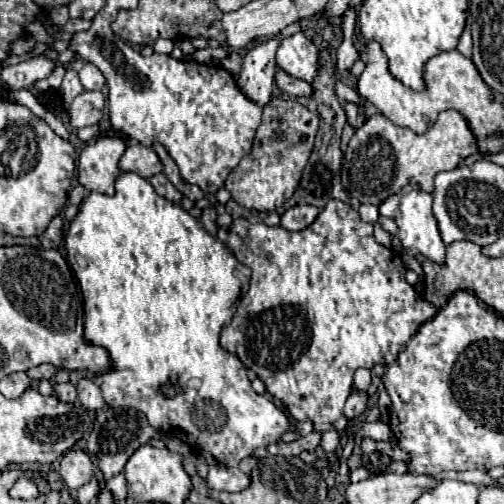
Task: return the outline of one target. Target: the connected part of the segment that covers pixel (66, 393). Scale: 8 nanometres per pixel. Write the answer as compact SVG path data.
M71 381L69 383L55 383L53 393L57 393L57 397L67 403L75 403L75 399L77 399L77 387Z

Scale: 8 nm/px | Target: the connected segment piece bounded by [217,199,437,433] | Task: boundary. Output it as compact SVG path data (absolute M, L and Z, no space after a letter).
M333 199L325 205L325 209L317 215L317 219L303 231L287 231L283 227L267 227L265 223L249 223L247 219L235 219L229 227L221 227L217 233L217 239L221 243L225 243L237 257L239 263L247 265L251 269L251 281L249 281L249 289L247 293L239 299L239 305L235 309L235 315L231 319L231 323L221 331L221 347L231 353L237 355L241 359L241 363L249 369L253 369L257 373L257 377L265 383L267 391L283 405L283 409L289 413L289 417L293 417L295 421L311 421L315 431L329 431L333 429L333 421L341 417L343 413L343 403L349 397L349 391L353 387L353 373L359 367L373 367L373 365L385 365L385 363L393 363L397 359L397 353L401 351L401 347L409 341L409 337L425 323L429 321L435 313L437 307L429 301L425 301L421 295L415 297L415 289L405 281L405 265L399 257L399 253L395 253L393 249L387 249L383 245L379 245L373 237L373 225L371 223L363 223L359 213L339 201Z

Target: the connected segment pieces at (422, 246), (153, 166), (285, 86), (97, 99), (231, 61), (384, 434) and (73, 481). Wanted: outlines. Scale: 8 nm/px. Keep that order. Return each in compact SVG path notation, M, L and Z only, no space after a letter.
M405 185L403 189L389 195L379 205L379 215L389 217L397 223L397 229L399 229L397 235L405 249L417 249L427 259L431 259L435 263L443 263L445 261L445 243L441 241L441 235L437 229L437 219L433 217L433 211L431 211L431 201L433 201L431 195L427 191L423 191L419 185Z
M133 143L127 147L127 151L123 153L123 157L119 161L119 167L121 167L121 171L137 173L143 179L149 179L163 171L163 165L161 165L161 159L157 157L157 153L151 147L145 147L141 143Z
M275 67L275 83L277 87L291 95L291 97L299 97L299 95L311 95L311 85L303 79L297 79L297 77L291 77L289 73L285 73L283 69Z
M83 91L77 95L69 107L71 125L75 129L95 125L101 121L105 111L105 95L101 91Z
M232 53L229 57L221 60L221 66L237 77L242 69L242 59L236 53Z
M367 422L360 430L362 438L370 437L375 441L388 441L392 433L389 425L381 422Z
M71 449L63 455L61 459L61 477L65 481L65 485L71 491L77 491L79 487L83 487L85 483L89 483L93 479L95 467L89 459L87 453L79 451L79 449Z

